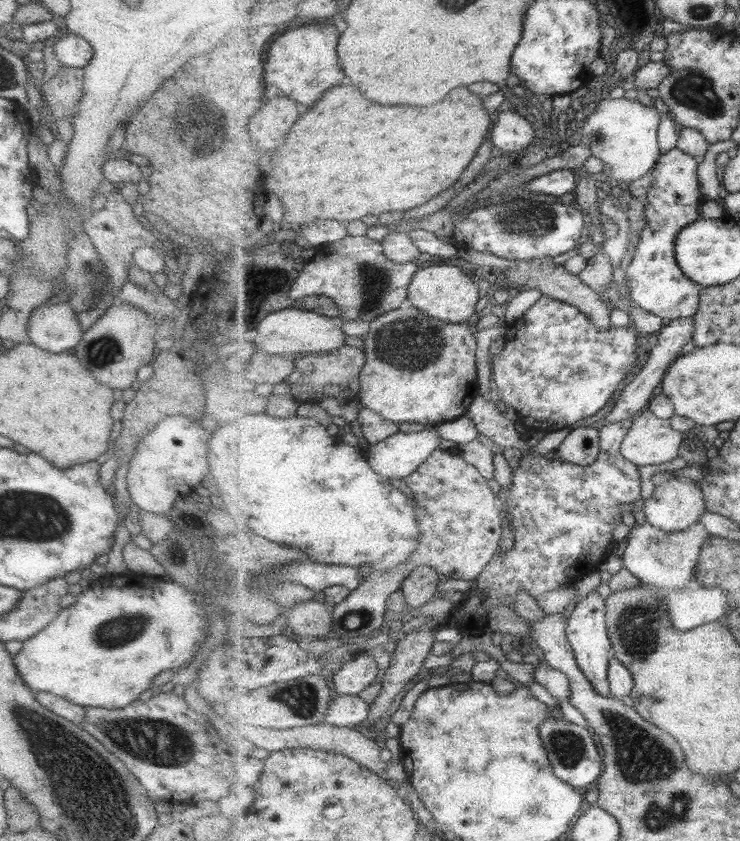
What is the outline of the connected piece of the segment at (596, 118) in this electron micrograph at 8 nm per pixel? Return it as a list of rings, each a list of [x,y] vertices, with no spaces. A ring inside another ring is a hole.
[[[606,98],[596,111],[583,118],[581,143],[587,146],[592,156],[603,162],[603,174],[620,186],[625,186],[635,180],[646,177],[649,172],[654,171],[658,161],[661,159],[662,150],[659,149],[658,130],[662,123],[660,112],[653,106],[645,106],[637,99]]]

